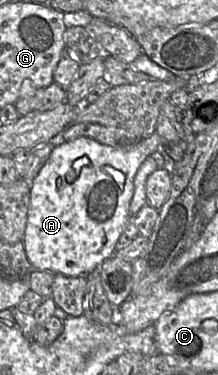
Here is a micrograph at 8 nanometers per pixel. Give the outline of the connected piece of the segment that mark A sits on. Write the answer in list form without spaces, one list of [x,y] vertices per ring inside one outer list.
[[[155,132],[147,139],[128,146],[103,145],[85,137],[73,141],[57,140],[47,162],[31,183],[23,244],[33,269],[67,277],[86,276],[112,257],[130,218],[135,175],[141,164],[159,150],[160,137]]]

